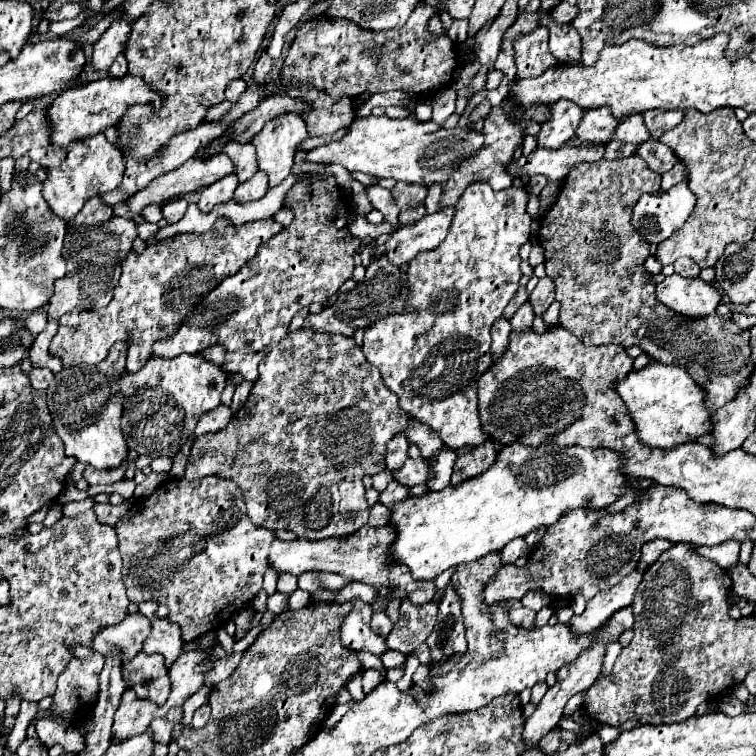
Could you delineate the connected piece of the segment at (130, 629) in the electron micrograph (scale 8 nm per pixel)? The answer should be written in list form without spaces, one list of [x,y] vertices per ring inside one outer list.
[[[130,614],[120,624],[112,628],[102,628],[96,636],[96,640],[90,644],[96,652],[108,656],[114,646],[122,648],[124,662],[132,660],[140,650],[144,640],[150,634],[150,620],[142,614]]]

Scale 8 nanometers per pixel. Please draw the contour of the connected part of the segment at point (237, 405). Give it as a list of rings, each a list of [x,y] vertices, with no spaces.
[[[243,380],[242,383],[237,386],[230,405],[230,408],[234,414],[238,412],[238,410],[240,410],[240,408],[242,408],[242,406],[245,404],[252,387],[253,383],[246,380]]]

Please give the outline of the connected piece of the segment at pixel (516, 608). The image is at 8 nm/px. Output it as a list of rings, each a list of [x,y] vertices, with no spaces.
[[[506,600],[504,606],[508,608],[510,612],[510,620],[520,626],[520,628],[526,628],[526,630],[534,630],[534,620],[536,620],[536,612],[534,610],[528,610],[520,604],[520,600]]]

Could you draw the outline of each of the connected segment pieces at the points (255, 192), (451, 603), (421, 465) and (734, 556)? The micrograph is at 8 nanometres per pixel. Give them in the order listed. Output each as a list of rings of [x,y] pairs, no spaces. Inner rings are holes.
[[[256,172],[248,182],[242,182],[236,192],[234,192],[234,200],[240,204],[246,202],[256,202],[260,198],[264,198],[264,194],[268,192],[268,176],[264,176],[264,172]]]
[[[448,584],[448,588],[444,590],[444,600],[440,602],[436,628],[426,638],[426,644],[430,648],[428,664],[442,664],[444,660],[448,660],[448,656],[462,656],[468,648],[464,632],[460,596],[456,594],[454,586]]]
[[[408,458],[406,464],[400,468],[400,472],[392,472],[392,478],[404,486],[416,486],[428,480],[428,472],[430,472],[430,466],[426,460]]]
[[[736,540],[728,542],[728,544],[720,544],[716,548],[700,548],[700,546],[692,546],[700,556],[704,558],[710,558],[714,560],[718,566],[730,570],[736,560],[738,560],[738,550],[740,550],[740,544],[736,544]]]

